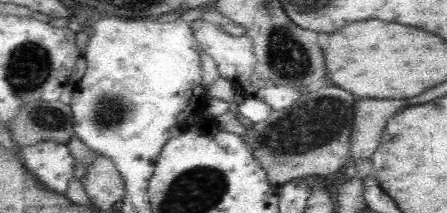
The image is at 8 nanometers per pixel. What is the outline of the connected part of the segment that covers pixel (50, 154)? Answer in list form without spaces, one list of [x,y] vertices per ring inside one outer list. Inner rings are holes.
[[[36,142],[20,148],[20,157],[28,170],[50,190],[64,193],[73,176],[74,157],[67,144]]]

